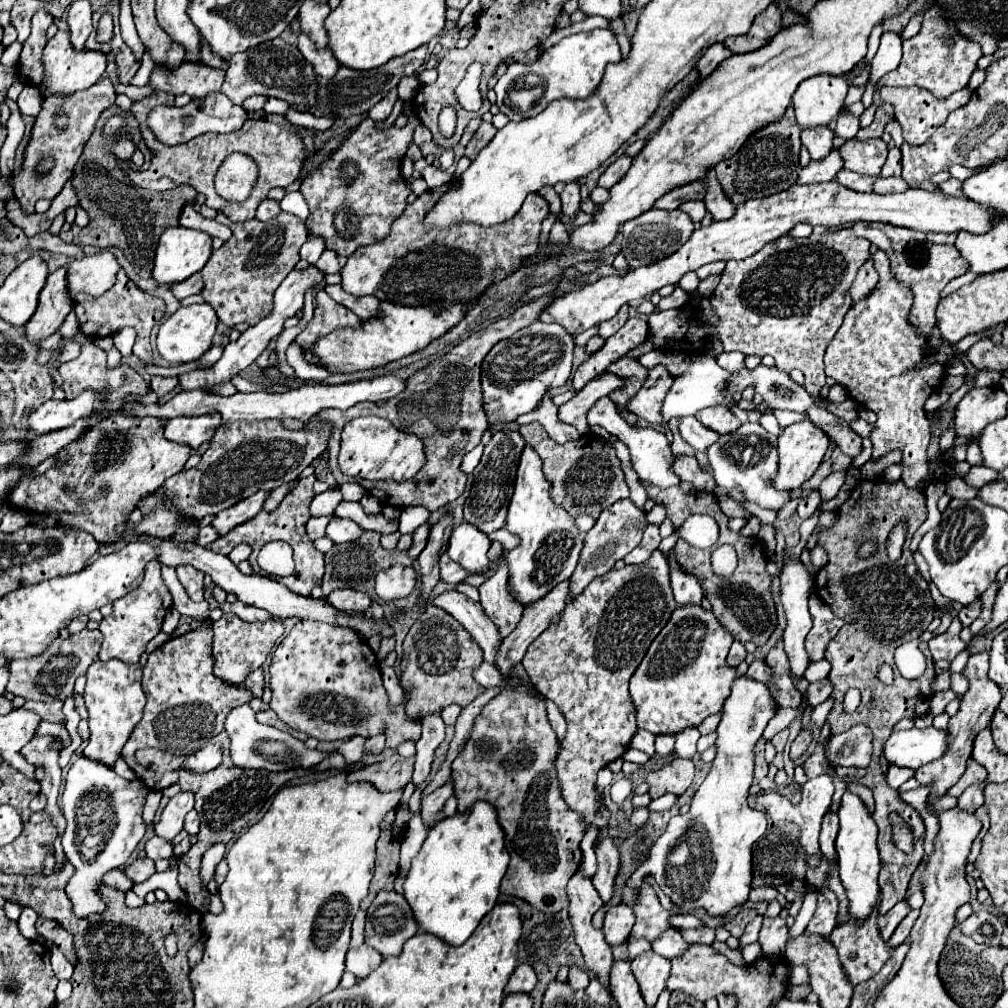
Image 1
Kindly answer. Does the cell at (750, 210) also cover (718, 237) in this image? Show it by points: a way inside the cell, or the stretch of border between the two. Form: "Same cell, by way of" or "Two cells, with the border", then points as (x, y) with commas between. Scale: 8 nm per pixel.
Same cell, by way of (753, 224)

